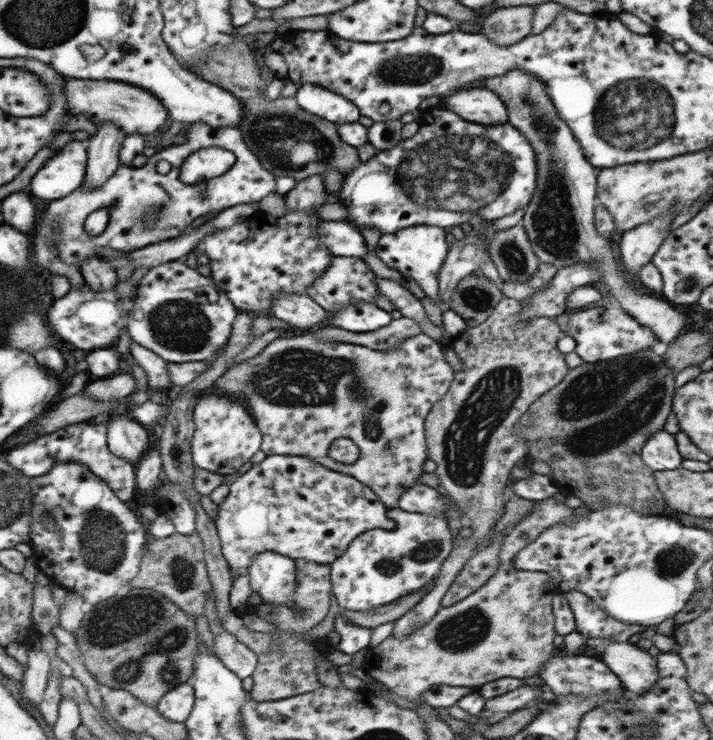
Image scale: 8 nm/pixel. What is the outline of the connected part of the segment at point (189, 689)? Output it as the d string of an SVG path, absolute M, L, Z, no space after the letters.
M188 682L167 692L155 706L158 712L172 722L184 722L193 710L192 704L196 702L194 687Z

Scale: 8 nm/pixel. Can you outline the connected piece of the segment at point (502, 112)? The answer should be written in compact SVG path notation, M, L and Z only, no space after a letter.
M473 87L462 89L462 92L440 100L446 108L452 112L458 112L464 120L476 122L476 124L504 124L509 122L509 114L502 99L485 87Z

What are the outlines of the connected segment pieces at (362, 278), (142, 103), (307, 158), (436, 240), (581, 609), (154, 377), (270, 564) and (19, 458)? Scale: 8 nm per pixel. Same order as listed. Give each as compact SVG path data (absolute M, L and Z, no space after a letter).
M333 256L330 266L317 278L307 290L307 295L313 298L327 312L336 312L355 302L375 303L379 294L377 276L362 258Z
M65 79L65 95L71 113L84 114L94 124L117 124L126 135L140 133L144 136L159 130L169 117L162 101L148 89L115 80Z
M244 40L230 45L227 48L228 50L222 50L223 48L220 47L214 47L213 49L210 56L204 60L204 64L198 70L191 70L191 72L206 81L210 81L212 84L221 86L223 89L234 93L240 100L243 100L245 115L240 124L240 130L244 142L260 159L262 166L275 177L286 176L289 170L290 172L300 172L308 162L322 162L324 168L318 170L318 172L337 170L344 176L361 163L357 147L346 144L338 136L334 123L330 124L327 120L322 120L322 118L318 118L315 114L304 110L297 103L296 97L284 98L280 96L273 101L266 101L263 98L263 92L268 85L260 77L261 69L258 66L258 56L256 56L258 54L250 50Z
M416 225L408 228L401 228L398 232L381 234L374 254L385 262L390 268L398 270L404 276L410 276L424 291L426 298L432 302L441 302L439 295L439 284L437 279L438 271L445 261L448 244L446 243L447 230L438 228L438 225Z
M580 591L565 593L575 616L576 631L589 638L607 638L626 642L633 634L642 633L647 627L631 625L611 617L589 595Z
M132 341L129 346L130 352L134 360L138 362L138 366L142 366L148 374L148 384L149 388L173 388L171 384L171 377L167 371L167 361L164 358L160 358L158 354L148 350L148 348L136 344Z
M268 551L256 555L248 567L247 582L266 603L294 604L295 561L287 556Z
M104 412L84 422L66 426L61 430L52 432L50 435L40 435L36 440L16 446L14 450L8 451L4 458L8 465L14 466L25 476L44 476L56 464L68 464L76 462L82 466L88 466L90 472L100 477L117 495L126 502L136 492L135 466L128 461L112 454L107 446L107 431L110 420L116 419L116 412Z

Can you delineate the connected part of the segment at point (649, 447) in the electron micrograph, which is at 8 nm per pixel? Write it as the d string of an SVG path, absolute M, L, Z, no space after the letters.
M664 430L654 434L642 448L642 461L651 471L674 471L684 460L678 453L675 436Z

